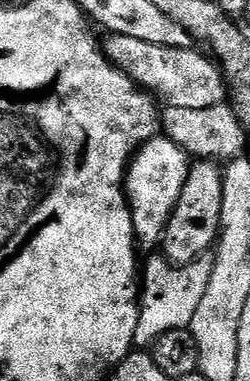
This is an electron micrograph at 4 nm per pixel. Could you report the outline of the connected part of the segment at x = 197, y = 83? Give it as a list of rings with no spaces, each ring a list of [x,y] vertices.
[[[112,34],[106,40],[105,53],[111,62],[118,70],[124,70],[136,86],[146,90],[160,103],[173,108],[213,108],[224,105],[227,84],[218,65],[206,53],[195,48],[161,48],[161,44],[145,44],[145,40],[133,40],[133,36],[120,34]]]

